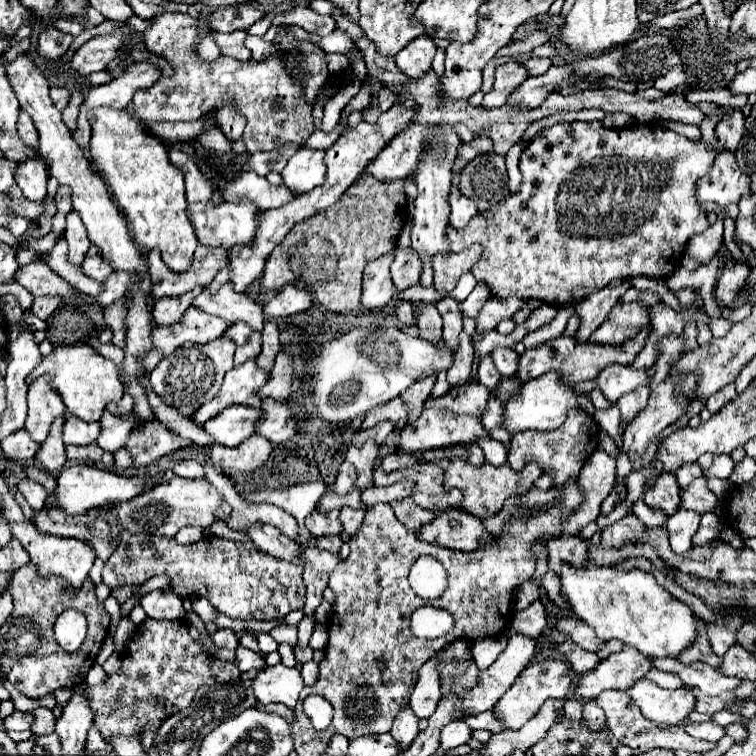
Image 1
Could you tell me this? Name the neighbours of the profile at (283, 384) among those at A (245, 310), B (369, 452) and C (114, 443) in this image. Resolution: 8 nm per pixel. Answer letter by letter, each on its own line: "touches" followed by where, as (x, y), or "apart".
A: apart
B: apart
C: apart

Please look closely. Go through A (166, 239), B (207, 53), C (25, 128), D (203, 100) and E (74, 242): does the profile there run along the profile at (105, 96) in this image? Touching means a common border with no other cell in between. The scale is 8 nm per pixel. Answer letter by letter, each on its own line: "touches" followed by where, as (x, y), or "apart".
A: touches (109, 108)
B: apart
C: apart
D: touches (143, 88)
E: apart

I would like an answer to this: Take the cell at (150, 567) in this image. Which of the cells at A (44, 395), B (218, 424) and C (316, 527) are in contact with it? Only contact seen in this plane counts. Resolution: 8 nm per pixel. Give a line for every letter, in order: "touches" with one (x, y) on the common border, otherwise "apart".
A: apart
B: apart
C: apart

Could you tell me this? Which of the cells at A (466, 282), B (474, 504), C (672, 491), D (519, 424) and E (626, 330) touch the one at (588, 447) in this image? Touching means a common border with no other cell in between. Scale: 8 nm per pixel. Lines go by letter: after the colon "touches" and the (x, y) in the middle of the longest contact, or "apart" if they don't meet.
A: apart
B: touches (526, 465)
C: apart
D: touches (560, 425)
E: apart

